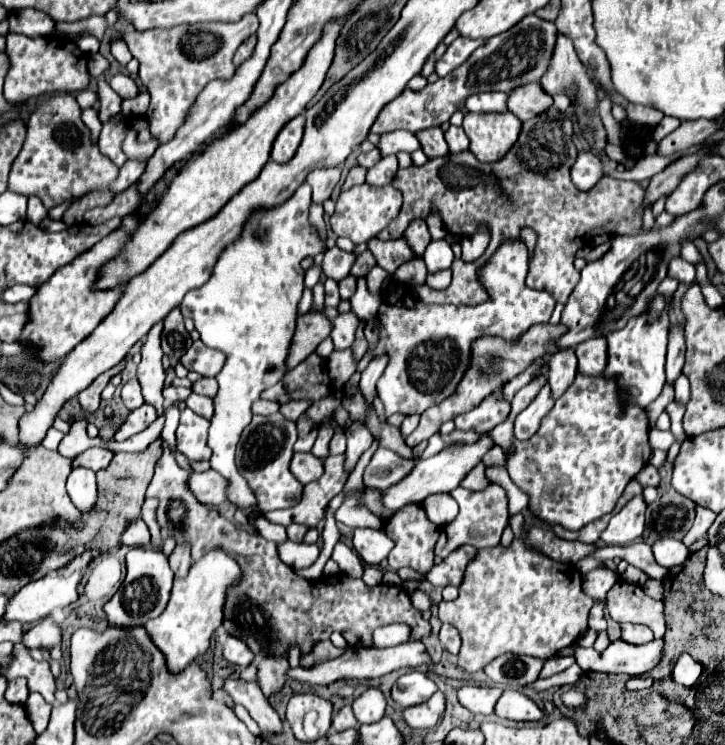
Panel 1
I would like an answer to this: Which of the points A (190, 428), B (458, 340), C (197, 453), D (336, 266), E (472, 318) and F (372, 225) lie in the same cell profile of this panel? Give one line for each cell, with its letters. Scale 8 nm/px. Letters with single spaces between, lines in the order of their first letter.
A C
B E
D
F

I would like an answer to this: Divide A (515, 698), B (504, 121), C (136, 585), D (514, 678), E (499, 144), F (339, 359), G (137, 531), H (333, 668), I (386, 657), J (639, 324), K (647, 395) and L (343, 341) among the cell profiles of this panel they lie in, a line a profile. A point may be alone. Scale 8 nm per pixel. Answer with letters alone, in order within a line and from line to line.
A
B E
C
D
F
G
H I
J K
L

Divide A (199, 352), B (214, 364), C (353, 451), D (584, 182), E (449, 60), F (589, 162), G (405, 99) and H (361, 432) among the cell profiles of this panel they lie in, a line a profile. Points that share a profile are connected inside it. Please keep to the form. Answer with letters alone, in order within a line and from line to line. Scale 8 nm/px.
A B
C H
D F
E
G

